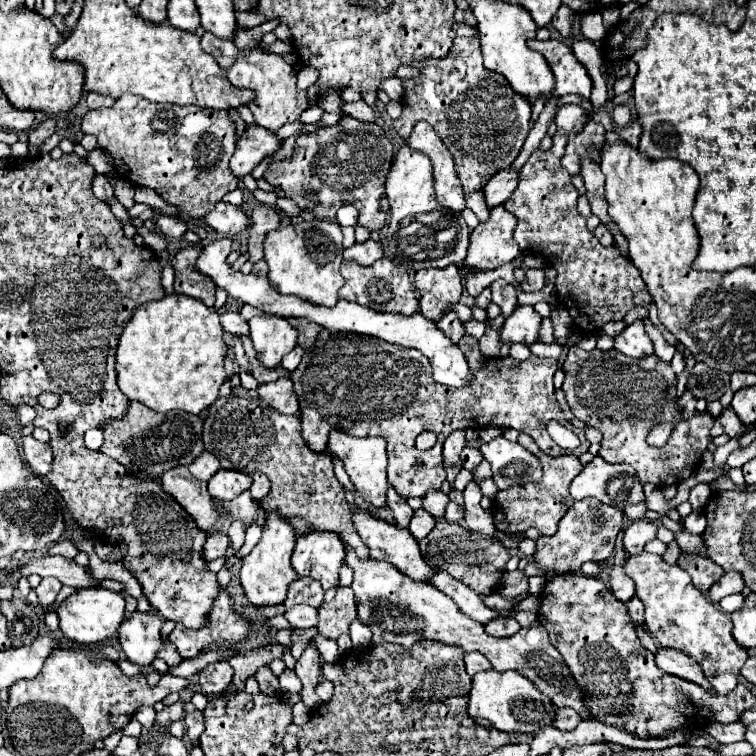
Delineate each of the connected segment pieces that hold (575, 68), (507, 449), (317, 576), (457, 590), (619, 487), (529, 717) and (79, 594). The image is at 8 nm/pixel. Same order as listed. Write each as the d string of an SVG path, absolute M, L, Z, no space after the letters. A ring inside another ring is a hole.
M528 40L528 46L532 50L538 50L546 58L546 62L556 78L552 94L556 94L556 96L578 94L582 98L590 98L592 80L586 72L586 68L576 60L570 46L566 46L562 40L544 40L544 42Z
M504 436L482 444L480 452L484 460L490 462L494 482L500 490L526 482L538 482L542 478L540 460L518 442L510 442Z
M316 530L298 536L292 568L298 576L314 578L324 590L338 588L338 570L344 566L346 546L336 532Z
M434 570L434 574L430 576L430 584L434 584L440 592L444 592L446 596L450 596L454 600L454 604L464 614L472 616L474 620L480 620L482 624L486 624L488 620L492 620L492 616L500 616L500 612L490 610L488 606L484 606L484 602L480 600L480 596L474 590L470 590L468 586L464 586L460 580L452 578L444 570Z
M596 456L570 484L570 496L582 500L592 496L604 504L624 510L630 504L644 502L640 480L628 464L610 464Z
M486 670L486 672L478 672L472 678L472 690L470 690L470 702L468 702L470 716L486 718L492 722L494 728L502 732L536 734L542 722L548 722L548 718L544 720L544 716L556 714L556 710L558 708L552 704L552 700L546 694L542 694L534 686L534 682L530 682L526 676L522 676L516 670L506 670L506 672ZM538 714L544 714L544 716L538 716Z
M82 588L70 594L58 608L60 616L60 630L66 638L70 638L76 644L88 646L96 642L104 642L112 638L120 626L120 620L124 620L124 598L120 592L106 590L106 588Z

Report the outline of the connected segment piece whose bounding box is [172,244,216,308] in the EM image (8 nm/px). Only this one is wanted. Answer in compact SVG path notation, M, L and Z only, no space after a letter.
M192 244L188 248L182 248L178 254L174 254L174 258L172 258L172 266L176 272L174 292L196 298L196 300L204 302L208 308L214 308L216 284L206 274L196 272L198 270L196 260L202 250L204 250L202 244Z

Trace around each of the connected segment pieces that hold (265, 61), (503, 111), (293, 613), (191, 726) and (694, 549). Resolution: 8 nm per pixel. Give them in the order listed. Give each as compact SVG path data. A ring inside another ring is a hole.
M206 32L202 36L202 50L214 58L230 56L234 58L234 64L226 70L226 78L238 86L238 88L250 88L256 92L256 100L248 104L248 108L254 114L254 120L258 126L276 132L282 124L296 122L300 114L308 108L308 100L302 90L296 88L296 74L288 62L284 62L278 54L268 54L264 48L254 46L250 50L240 50L232 44L232 40L218 38L212 32Z
M456 24L456 38L454 44L444 60L428 60L428 64L420 70L420 78L408 82L404 80L406 94L402 98L402 116L394 120L394 128L402 138L408 138L416 120L426 120L436 134L442 138L450 154L454 156L456 174L460 178L460 184L464 188L464 200L466 206L480 218L480 222L488 220L488 208L484 208L484 184L490 180L492 174L498 170L504 170L512 164L512 160L518 156L528 132L530 132L530 116L532 116L532 102L518 94L504 76L498 72L490 72L482 64L480 54L480 32L474 26L468 24Z
M300 604L300 606L294 606L294 608L286 610L284 616L286 616L286 620L290 622L292 628L312 628L312 626L316 626L318 610L312 608L312 606Z
M194 710L192 714L186 714L184 724L186 724L186 738L188 738L188 742L190 742L192 746L196 746L200 734L202 734L202 730L204 730L204 716L202 716L202 712Z
M680 530L680 532L676 532L676 542L678 542L678 546L680 546L682 552L706 556L706 546L704 546L702 538L696 536L696 534L690 534L686 530Z

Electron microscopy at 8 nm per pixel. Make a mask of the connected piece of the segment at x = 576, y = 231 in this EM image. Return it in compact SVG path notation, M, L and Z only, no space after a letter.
M564 104L558 114L556 114L556 126L558 132L552 138L554 146L550 148L550 152L540 152L534 154L520 170L518 176L518 186L512 192L510 200L504 202L504 208L508 212L512 212L518 220L518 226L514 230L514 238L520 244L520 250L524 252L536 252L542 254L546 258L546 262L550 262L550 266L554 266L558 270L556 276L556 290L558 290L558 298L562 302L562 306L570 312L574 324L584 332L584 334L594 334L602 324L606 324L608 320L622 320L624 314L634 308L636 304L646 304L652 300L652 296L646 290L646 284L640 276L640 270L632 264L630 256L624 256L618 246L602 246L592 232L588 232L586 228L586 218L578 214L576 210L576 200L578 200L578 190L572 184L572 176L566 172L566 168L562 168L560 164L560 156L564 154L566 148L566 140L570 132L580 132L580 128L584 128L586 122L590 122L590 116L584 108L580 108L578 104Z

